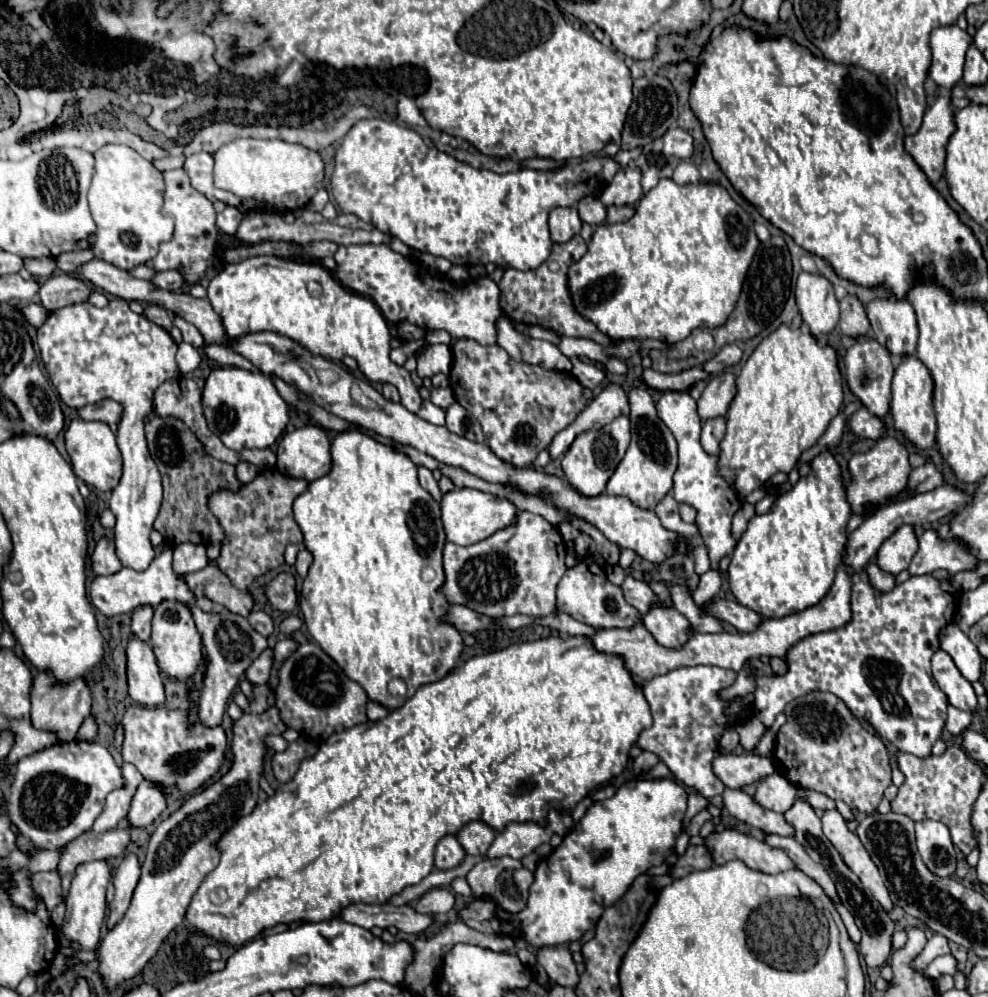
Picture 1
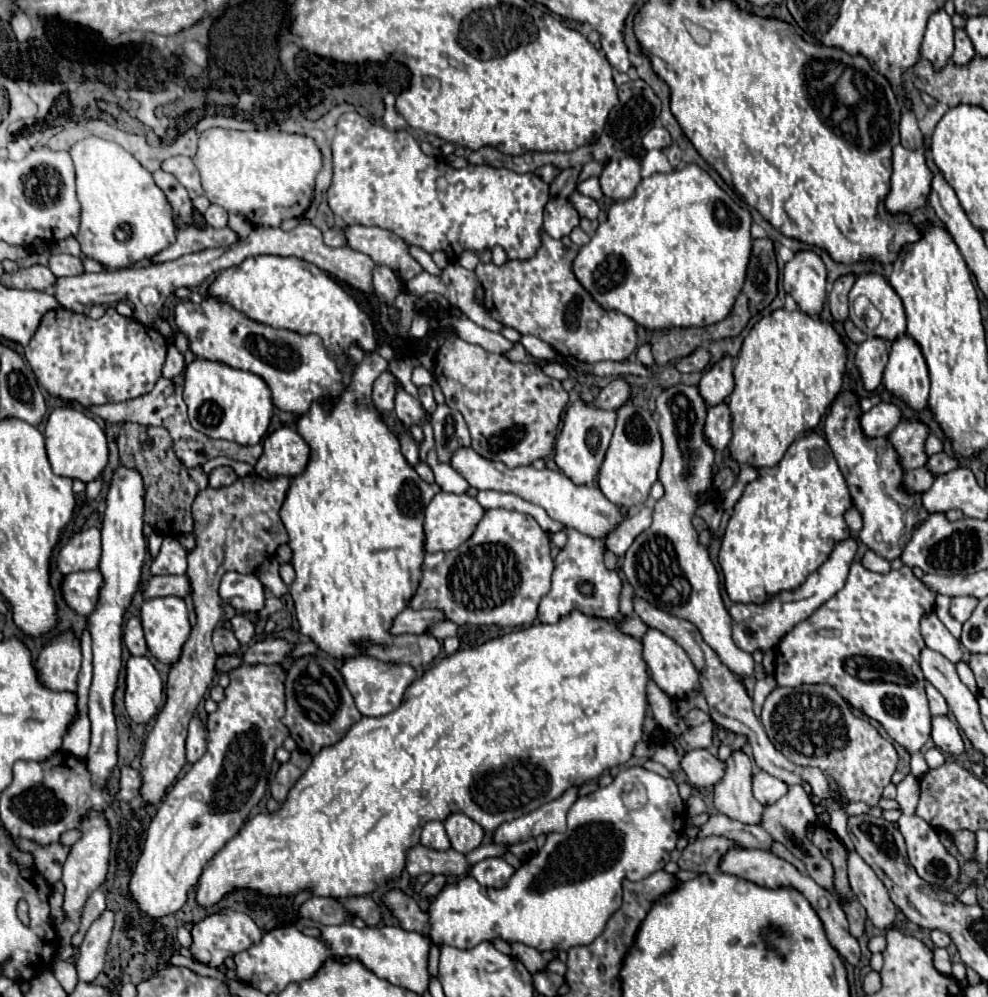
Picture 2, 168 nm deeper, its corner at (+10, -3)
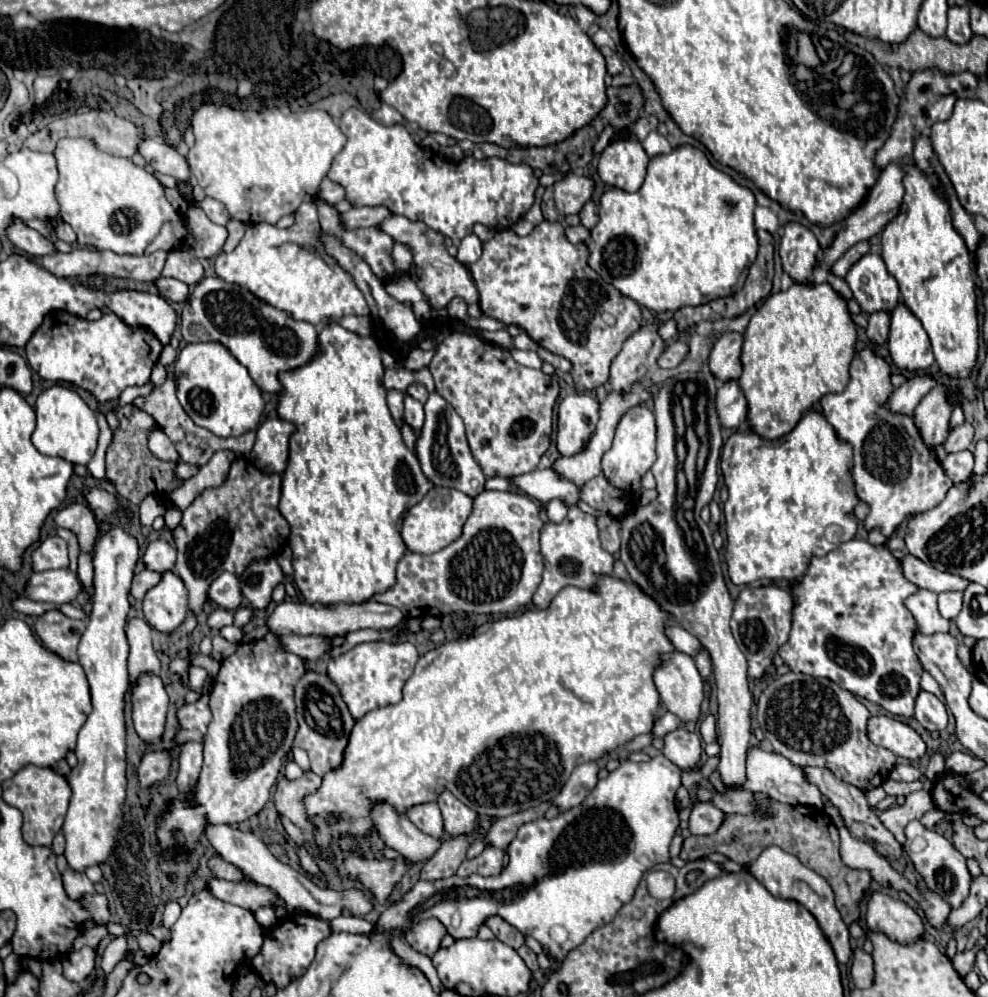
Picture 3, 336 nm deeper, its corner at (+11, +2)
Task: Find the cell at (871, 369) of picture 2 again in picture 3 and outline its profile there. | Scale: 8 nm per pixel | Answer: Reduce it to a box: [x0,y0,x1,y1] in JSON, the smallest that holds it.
[867,312,889,348]

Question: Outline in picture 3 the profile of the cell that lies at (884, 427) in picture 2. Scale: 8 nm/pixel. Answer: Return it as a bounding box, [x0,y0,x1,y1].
[885,376,935,414]

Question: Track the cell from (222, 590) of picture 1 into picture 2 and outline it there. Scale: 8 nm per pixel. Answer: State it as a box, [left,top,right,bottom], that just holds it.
[144,575,190,599]

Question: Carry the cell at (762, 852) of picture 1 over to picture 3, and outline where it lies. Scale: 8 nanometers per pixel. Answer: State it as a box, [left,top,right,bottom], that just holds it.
[747,846,853,964]

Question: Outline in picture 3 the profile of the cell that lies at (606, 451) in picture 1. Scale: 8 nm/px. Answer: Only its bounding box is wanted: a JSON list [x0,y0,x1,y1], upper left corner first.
[557,392,599,456]

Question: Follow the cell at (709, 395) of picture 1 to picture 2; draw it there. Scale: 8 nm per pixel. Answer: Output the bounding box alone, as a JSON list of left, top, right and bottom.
[700,355,734,405]

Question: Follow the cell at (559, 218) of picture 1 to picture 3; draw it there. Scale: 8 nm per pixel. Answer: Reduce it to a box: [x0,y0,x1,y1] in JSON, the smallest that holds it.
[541,174,593,222]

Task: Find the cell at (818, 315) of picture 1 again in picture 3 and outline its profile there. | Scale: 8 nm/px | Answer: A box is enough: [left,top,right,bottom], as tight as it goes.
[781,222,819,284]

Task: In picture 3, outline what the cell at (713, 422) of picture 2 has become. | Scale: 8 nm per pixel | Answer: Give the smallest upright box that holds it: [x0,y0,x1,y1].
[717,382,747,428]

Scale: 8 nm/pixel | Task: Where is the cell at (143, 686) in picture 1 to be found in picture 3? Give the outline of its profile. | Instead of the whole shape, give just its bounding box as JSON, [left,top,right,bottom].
[131,674,169,742]

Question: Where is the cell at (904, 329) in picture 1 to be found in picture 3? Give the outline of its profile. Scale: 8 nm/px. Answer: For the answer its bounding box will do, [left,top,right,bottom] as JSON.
[845,254,899,314]

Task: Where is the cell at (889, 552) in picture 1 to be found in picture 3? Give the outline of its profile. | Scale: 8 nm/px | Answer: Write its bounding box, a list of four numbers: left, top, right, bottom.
[821,348,953,538]

